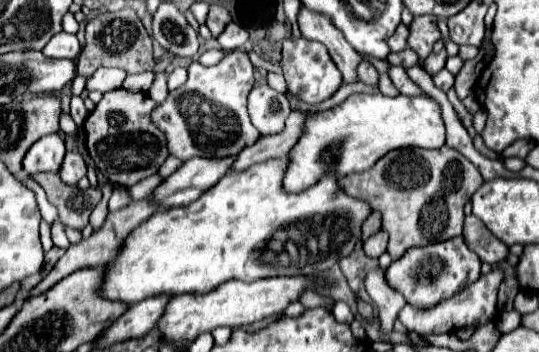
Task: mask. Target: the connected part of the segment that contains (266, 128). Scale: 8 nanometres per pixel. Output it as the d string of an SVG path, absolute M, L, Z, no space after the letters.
M268 84L256 86L250 92L248 114L250 114L252 124L258 128L262 136L280 134L280 130L284 130L284 124L290 112L292 108L290 108L288 98L276 92L274 88L270 88Z

